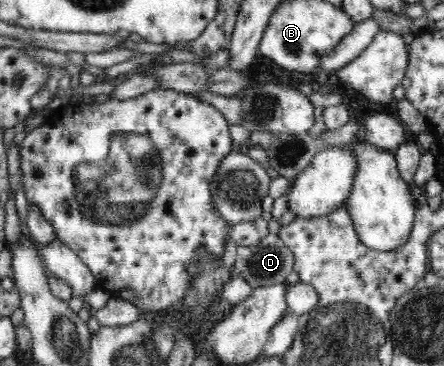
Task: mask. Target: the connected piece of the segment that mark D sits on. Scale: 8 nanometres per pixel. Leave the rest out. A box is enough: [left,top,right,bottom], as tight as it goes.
[233,234,295,289]

